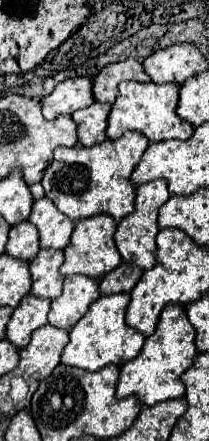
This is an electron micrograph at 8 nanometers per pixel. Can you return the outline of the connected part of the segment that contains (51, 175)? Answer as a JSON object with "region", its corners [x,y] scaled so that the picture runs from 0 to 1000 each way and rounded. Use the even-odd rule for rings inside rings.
{"region":[[[612,297],[612,306],[565,320],[507,315],[450,333],[278,333],[258,342],[258,365],[201,401],[220,447],[354,506],[488,483],[574,501],[641,478],[651,438],[622,415],[622,397],[699,333],[708,315],[670,311],[651,297]]]}

